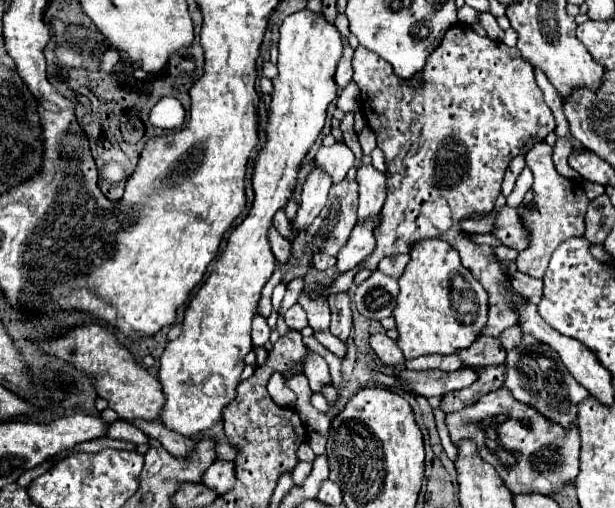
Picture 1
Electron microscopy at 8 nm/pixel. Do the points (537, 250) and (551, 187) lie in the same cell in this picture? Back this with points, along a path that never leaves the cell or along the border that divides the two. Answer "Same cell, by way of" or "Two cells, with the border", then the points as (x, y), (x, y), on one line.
Same cell, by way of (547, 217)

